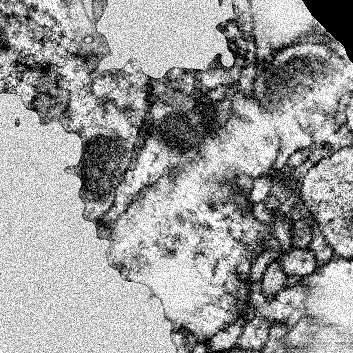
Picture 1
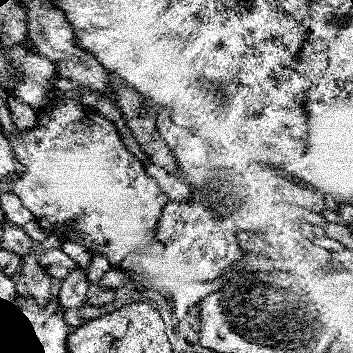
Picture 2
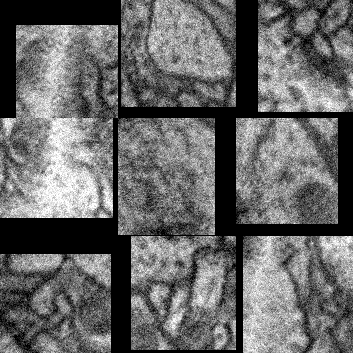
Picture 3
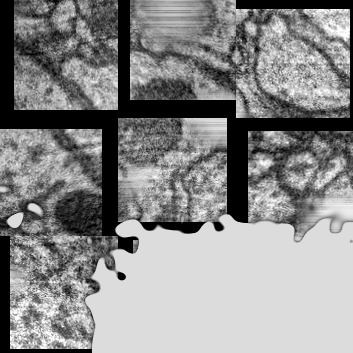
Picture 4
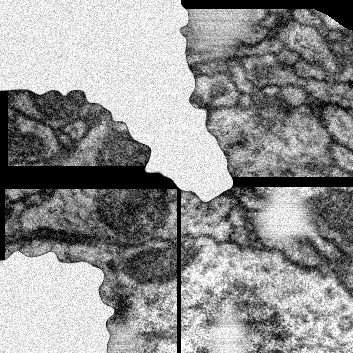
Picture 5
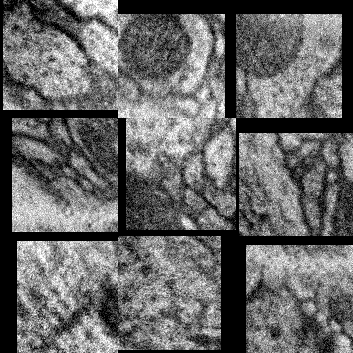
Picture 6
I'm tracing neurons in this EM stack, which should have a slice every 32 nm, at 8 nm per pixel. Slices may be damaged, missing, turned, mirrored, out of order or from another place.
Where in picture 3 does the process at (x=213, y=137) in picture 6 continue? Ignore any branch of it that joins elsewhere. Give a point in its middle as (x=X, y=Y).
(x=208, y=283)

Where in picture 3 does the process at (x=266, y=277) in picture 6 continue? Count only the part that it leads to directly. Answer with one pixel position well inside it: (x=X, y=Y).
(x=267, y=12)

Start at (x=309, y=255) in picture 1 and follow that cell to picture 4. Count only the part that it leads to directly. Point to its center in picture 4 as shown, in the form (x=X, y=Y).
(x=334, y=168)

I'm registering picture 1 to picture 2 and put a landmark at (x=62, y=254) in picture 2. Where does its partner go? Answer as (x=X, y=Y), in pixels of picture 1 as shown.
(x=263, y=282)

